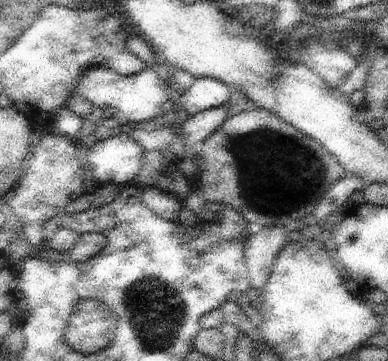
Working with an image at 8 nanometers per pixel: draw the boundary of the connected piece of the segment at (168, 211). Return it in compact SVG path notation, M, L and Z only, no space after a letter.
M159 186L144 187L141 199L144 206L155 215L172 222L180 216L180 210L184 206L183 201L172 190L164 190Z

